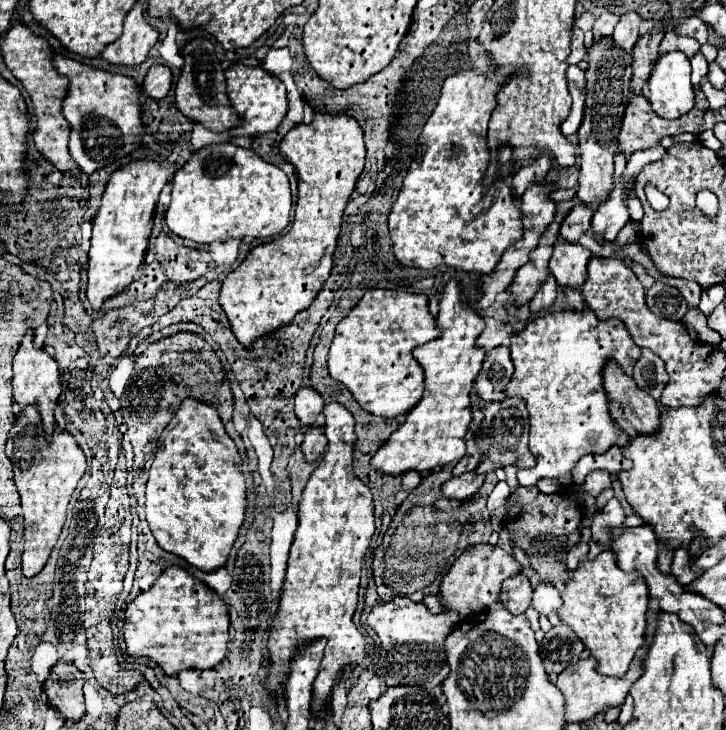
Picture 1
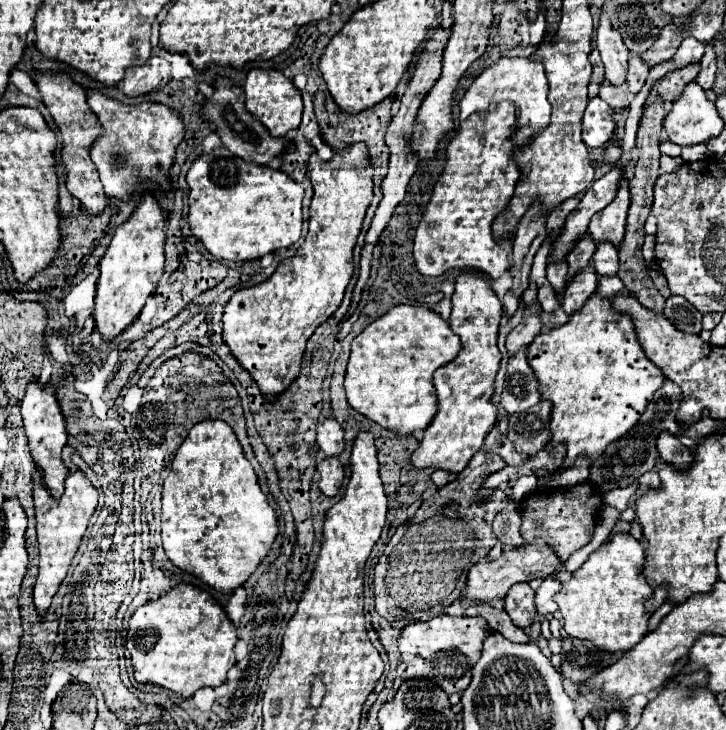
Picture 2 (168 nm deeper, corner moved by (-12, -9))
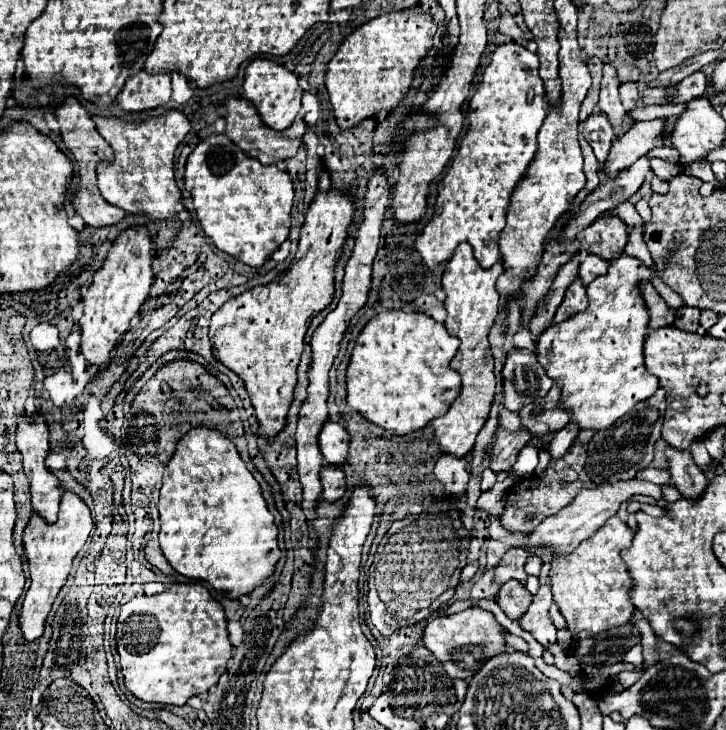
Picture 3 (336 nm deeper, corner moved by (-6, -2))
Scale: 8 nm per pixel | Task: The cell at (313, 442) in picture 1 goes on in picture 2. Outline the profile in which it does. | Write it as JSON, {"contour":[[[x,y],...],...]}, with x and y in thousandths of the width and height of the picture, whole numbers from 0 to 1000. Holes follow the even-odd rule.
{"contour":[[[449,627],[435,638],[435,644],[441,647],[441,663],[438,663],[441,671],[449,679],[463,679],[474,660],[474,641],[466,633],[466,627]]]}

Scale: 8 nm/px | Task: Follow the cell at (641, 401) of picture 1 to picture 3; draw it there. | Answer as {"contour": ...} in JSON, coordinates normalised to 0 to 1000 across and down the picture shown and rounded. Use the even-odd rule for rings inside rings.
{"contour":[[[917,610],[915,623],[920,629],[923,656],[931,664],[931,670],[942,681],[950,681],[950,684],[964,681],[975,664],[975,656],[967,648],[967,642],[956,634],[950,618],[934,618],[934,615],[923,615],[923,610]]]}

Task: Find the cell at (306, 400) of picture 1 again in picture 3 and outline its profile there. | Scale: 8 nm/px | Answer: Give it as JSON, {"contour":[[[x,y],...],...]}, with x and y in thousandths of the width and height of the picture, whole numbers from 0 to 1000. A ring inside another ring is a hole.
{"contour":[[[446,579],[441,596],[438,596],[438,610],[441,618],[449,629],[449,634],[455,637],[471,637],[477,632],[477,621],[479,621],[479,593],[468,579]]]}

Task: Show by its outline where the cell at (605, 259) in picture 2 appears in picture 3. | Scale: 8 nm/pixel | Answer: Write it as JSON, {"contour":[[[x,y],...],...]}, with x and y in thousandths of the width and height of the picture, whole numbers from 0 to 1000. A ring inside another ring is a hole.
{"contour":[[[802,344],[802,360],[796,368],[796,379],[802,379],[804,390],[810,390],[815,382],[821,382],[824,377],[832,377],[840,366],[840,358],[829,358],[829,352],[818,352],[818,347],[807,347]]]}

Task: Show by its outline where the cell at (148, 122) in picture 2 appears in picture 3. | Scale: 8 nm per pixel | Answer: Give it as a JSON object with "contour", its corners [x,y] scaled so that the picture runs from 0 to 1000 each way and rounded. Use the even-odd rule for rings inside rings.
{"contour":[[[234,149],[226,158],[204,160],[196,166],[168,160],[127,160],[135,182],[157,204],[157,221],[138,221],[135,259],[140,270],[171,286],[174,292],[201,292],[207,300],[242,300],[251,273],[240,245],[240,210],[253,185],[262,179],[262,166],[245,149]]]}

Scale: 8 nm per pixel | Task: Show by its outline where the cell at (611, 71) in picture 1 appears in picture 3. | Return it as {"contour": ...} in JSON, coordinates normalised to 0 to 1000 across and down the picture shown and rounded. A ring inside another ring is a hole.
{"contour":[[[829,295],[815,308],[804,311],[793,327],[813,347],[840,358],[860,347],[860,336],[865,330],[865,311],[851,295]]]}

